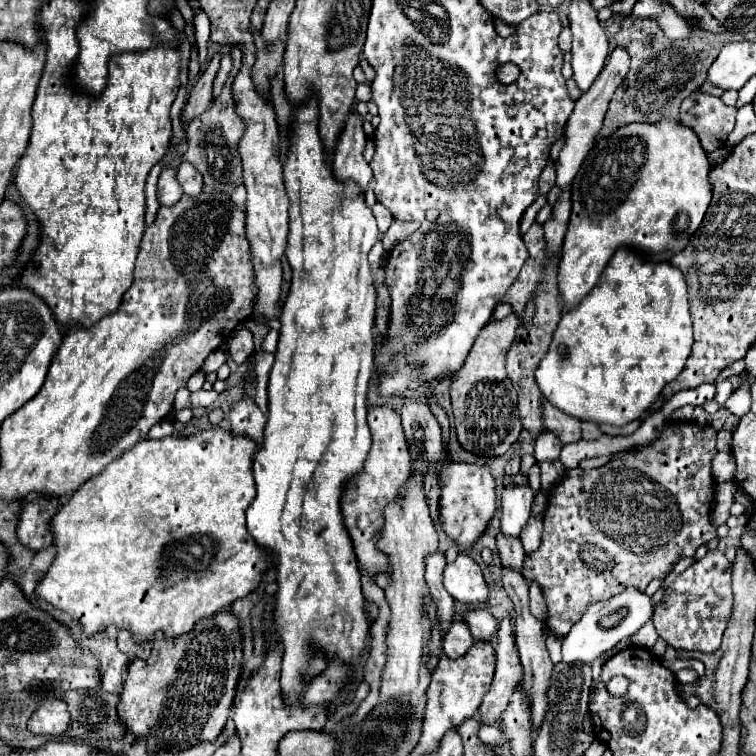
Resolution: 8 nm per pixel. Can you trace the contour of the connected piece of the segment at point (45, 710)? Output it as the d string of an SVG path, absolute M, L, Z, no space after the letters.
M45 697L41 701L41 705L35 709L35 713L31 715L27 729L33 735L57 737L57 735L65 733L67 725L69 725L67 703L59 697Z

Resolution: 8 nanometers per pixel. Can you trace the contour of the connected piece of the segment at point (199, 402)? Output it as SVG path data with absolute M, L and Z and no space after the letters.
M195 391L191 393L191 401L193 401L193 407L209 407L213 401L215 401L215 391Z

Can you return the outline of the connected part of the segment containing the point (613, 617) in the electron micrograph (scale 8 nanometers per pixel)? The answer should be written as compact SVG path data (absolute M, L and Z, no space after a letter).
M627 587L623 593L615 595L613 599L591 603L589 609L583 613L583 617L579 619L579 623L575 623L569 635L563 639L563 661L593 663L597 657L601 657L601 653L613 649L621 639L637 633L653 617L653 609L655 605L651 595L647 595L637 587Z

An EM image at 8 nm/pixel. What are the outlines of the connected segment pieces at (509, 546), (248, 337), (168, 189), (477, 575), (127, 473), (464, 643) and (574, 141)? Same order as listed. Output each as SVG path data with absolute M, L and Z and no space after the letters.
M499 531L497 533L497 551L499 551L501 563L505 567L511 567L511 569L521 569L523 567L525 551L523 551L523 545L521 545L521 541L517 537L509 539L507 535L503 535Z
M241 327L233 333L233 337L229 339L229 357L241 365L247 361L247 357L253 353L253 335L249 329Z
M165 167L159 175L159 185L157 185L157 197L161 205L175 205L183 195L181 185L175 179L175 169Z
M459 553L453 563L445 565L443 585L453 599L467 605L483 605L489 595L483 573L469 553Z
M211 427L187 437L145 439L143 443L137 443L135 447L123 451L123 455L115 459L115 463L109 463L109 467L105 467L99 475L95 475L95 479L83 483L83 487L79 487L79 491L75 491L75 495L69 501L65 501L63 507L53 517L53 537L57 545L57 557L51 563L45 577L41 579L41 583L37 585L35 593L47 603L75 617L83 625L85 633L103 631L107 625L129 627L139 643L153 639L155 631L163 631L167 637L185 635L187 631L191 631L197 619L215 615L219 609L231 605L235 599L249 595L259 587L263 573L271 567L271 555L255 543L255 539L249 535L245 527L245 511L255 499L255 479L253 479L255 449L257 443L253 439L245 435L235 435L221 427Z
M453 621L447 629L447 635L443 639L443 651L449 659L459 659L467 653L467 649L473 645L473 637L467 631L463 621Z
M617 47L611 55L609 55L609 61L607 65L603 67L603 71L599 73L599 77L595 79L595 83L589 87L589 91L585 91L577 103L575 103L575 109L573 113L569 115L567 123L565 123L565 145L563 149L559 151L559 157L557 157L557 163L555 163L556 171L556 183L560 189L567 189L571 186L575 175L585 159L585 155L589 153L589 149L593 147L593 141L595 141L595 135L599 133L601 125L603 125L603 117L607 113L607 107L609 107L609 101L615 93L615 89L619 87L619 83L623 83L623 77L627 75L629 71L629 55L623 47Z

